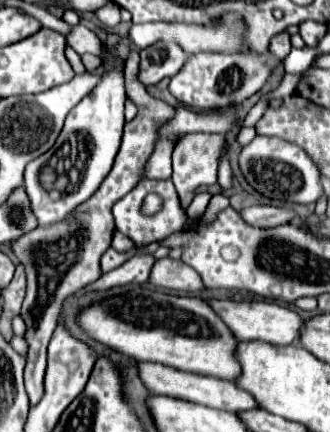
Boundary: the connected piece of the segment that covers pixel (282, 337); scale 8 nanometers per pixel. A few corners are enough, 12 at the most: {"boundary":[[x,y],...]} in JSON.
{"boundary":[[210,299],[240,341],[300,345],[306,321],[266,301]]}

